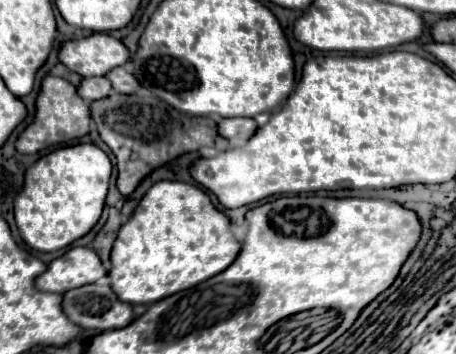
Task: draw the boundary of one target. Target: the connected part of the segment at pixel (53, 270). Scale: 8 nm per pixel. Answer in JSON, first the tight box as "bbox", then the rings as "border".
{"bbox":[35,246,105,292],"border":[[[75,246],[65,252],[61,258],[55,258],[47,264],[47,270],[37,276],[35,286],[43,292],[67,292],[91,282],[97,282],[105,276],[105,268],[99,262],[99,256],[85,246]]]}

